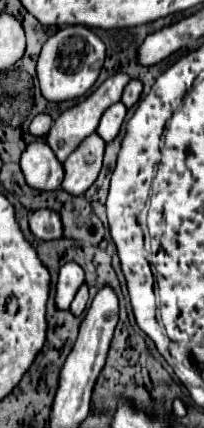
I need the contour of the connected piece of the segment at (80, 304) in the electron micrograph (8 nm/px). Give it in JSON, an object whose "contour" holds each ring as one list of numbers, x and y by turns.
{"contour":[[82,284,82,286,80,286,80,290,76,292,76,298,74,298,72,306,70,306,70,312,72,312,74,316,80,316,80,314,84,312,86,304,88,304,88,286,86,286,86,284]]}

